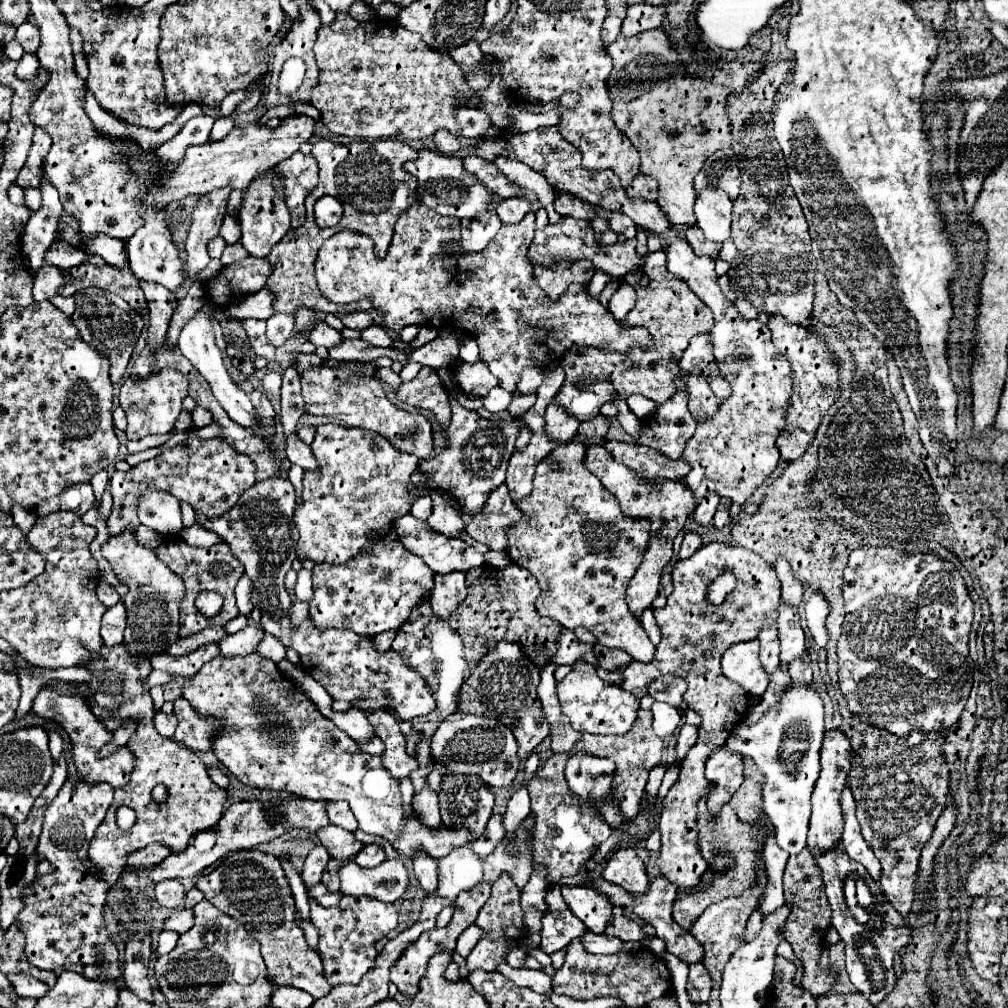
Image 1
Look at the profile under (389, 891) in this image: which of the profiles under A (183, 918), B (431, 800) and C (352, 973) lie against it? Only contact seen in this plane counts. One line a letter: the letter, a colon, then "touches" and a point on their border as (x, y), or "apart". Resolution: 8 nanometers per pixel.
A: apart
B: apart
C: touches (370, 897)

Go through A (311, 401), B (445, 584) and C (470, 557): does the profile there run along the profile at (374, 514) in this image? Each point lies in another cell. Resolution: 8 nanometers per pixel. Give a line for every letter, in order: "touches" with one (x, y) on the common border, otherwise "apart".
A: touches (387, 439)
B: apart
C: touches (398, 518)

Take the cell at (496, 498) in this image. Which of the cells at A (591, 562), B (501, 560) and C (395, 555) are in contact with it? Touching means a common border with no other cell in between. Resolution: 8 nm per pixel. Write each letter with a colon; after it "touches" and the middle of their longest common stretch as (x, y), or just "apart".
A: touches (513, 524)
B: touches (497, 551)
C: apart

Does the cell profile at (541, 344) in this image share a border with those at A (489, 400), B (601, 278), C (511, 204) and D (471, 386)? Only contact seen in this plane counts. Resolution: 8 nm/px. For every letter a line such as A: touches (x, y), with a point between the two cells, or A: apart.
A: touches (504, 389)
B: touches (589, 294)
C: touches (520, 221)
D: touches (490, 370)

